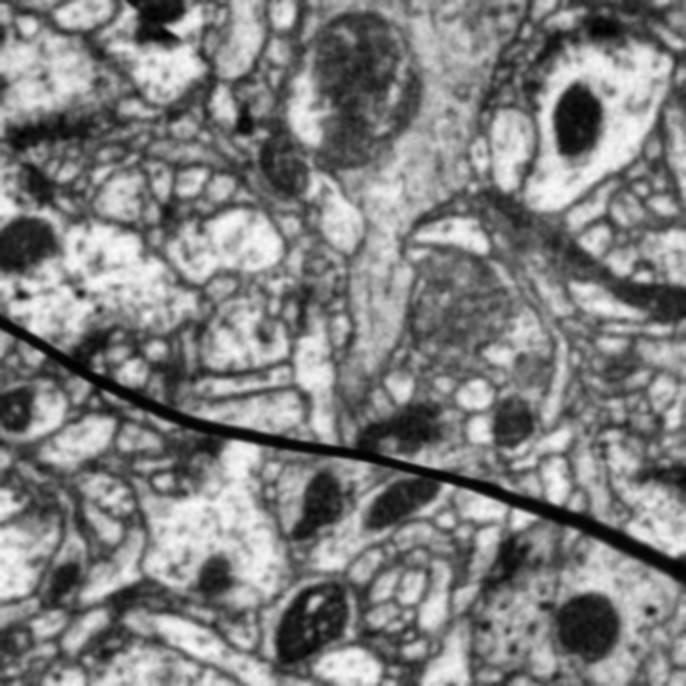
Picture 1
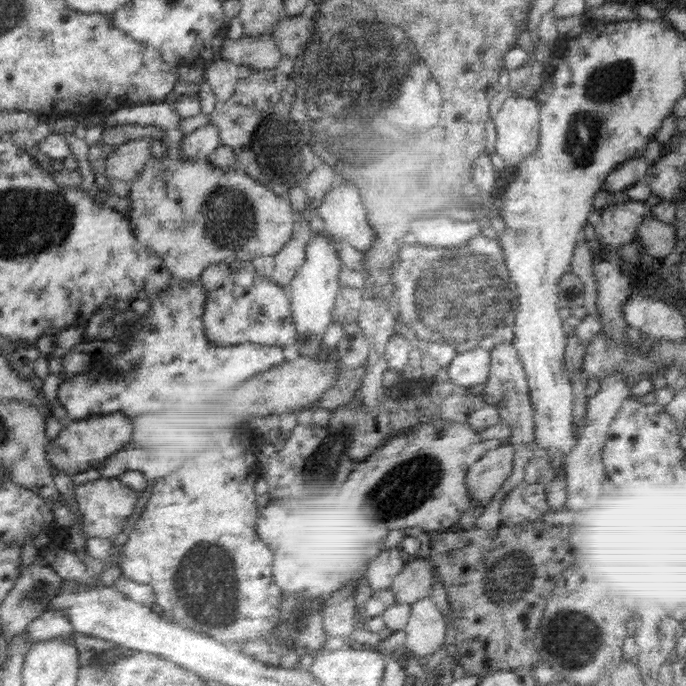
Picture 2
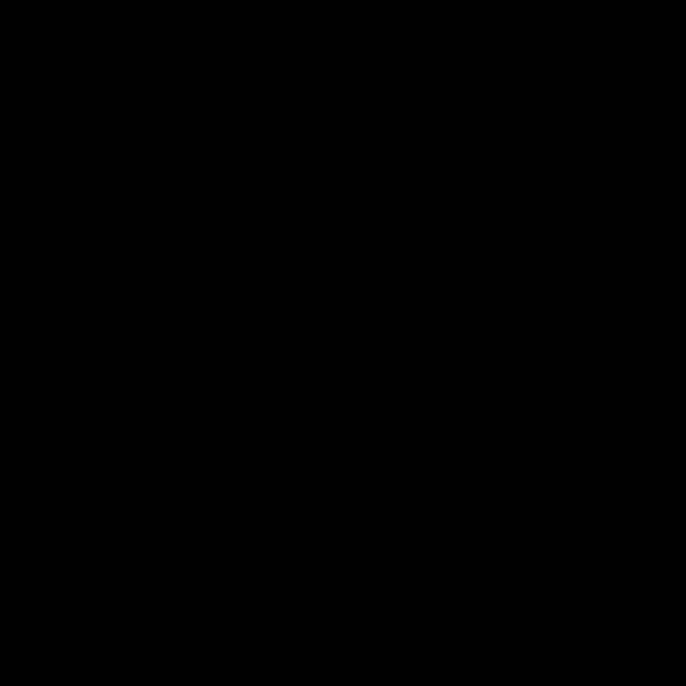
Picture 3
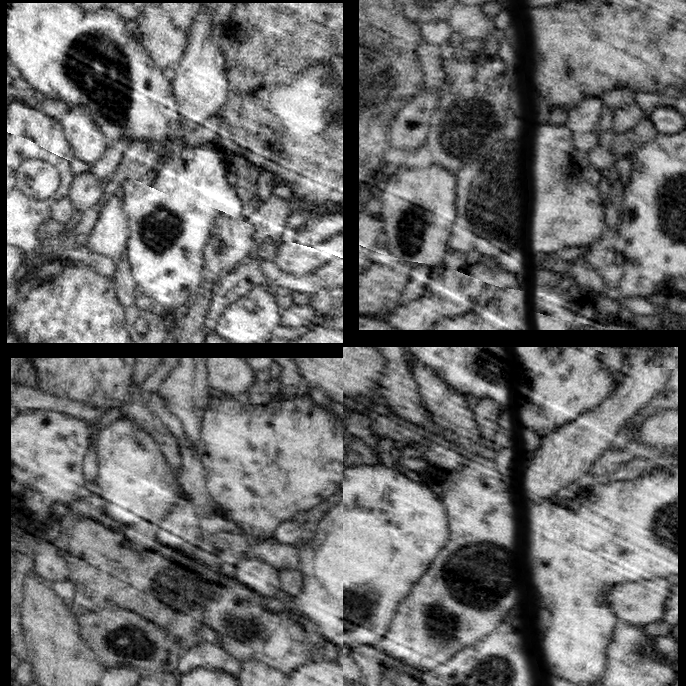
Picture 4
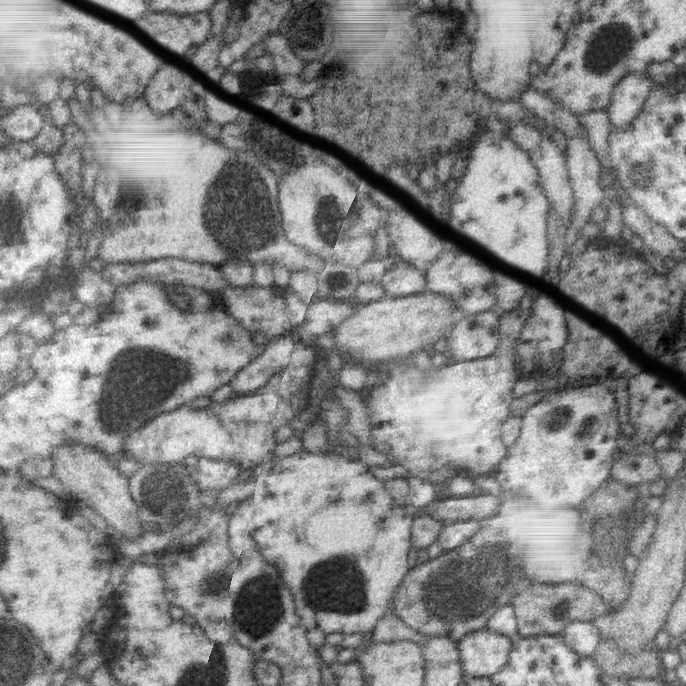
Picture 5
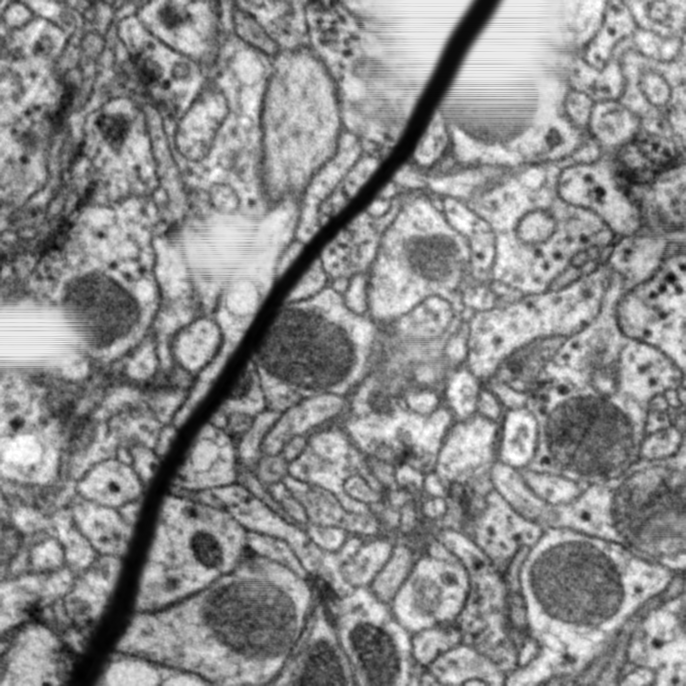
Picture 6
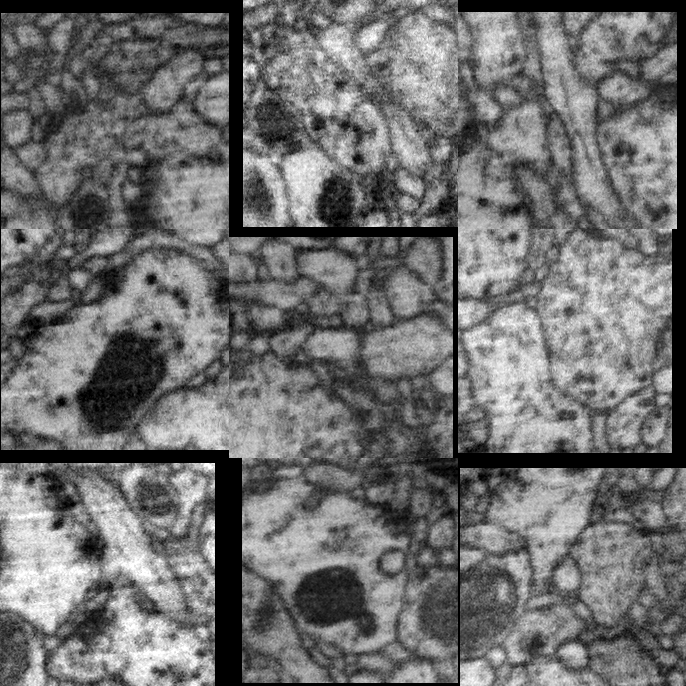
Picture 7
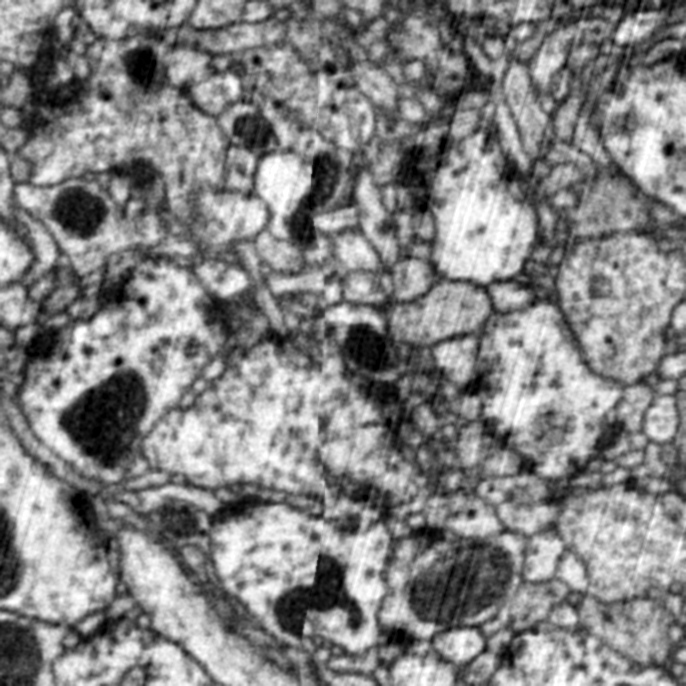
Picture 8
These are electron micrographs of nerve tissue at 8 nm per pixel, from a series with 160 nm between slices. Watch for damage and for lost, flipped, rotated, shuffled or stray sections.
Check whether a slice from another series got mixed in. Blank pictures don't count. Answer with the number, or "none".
6

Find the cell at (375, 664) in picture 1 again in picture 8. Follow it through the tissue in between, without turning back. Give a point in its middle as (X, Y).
(414, 675)

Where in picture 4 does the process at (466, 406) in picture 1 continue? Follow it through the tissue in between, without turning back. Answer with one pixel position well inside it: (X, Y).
(228, 372)

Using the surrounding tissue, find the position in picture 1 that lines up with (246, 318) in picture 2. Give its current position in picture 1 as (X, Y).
(250, 340)

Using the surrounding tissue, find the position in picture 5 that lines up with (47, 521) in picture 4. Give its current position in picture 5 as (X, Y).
(656, 482)

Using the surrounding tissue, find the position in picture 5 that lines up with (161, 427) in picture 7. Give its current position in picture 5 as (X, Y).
(162, 442)

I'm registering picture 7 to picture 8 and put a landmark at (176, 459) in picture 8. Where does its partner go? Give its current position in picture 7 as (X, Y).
(177, 435)

